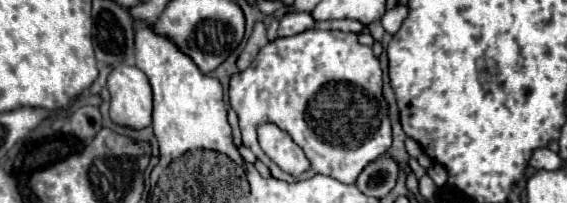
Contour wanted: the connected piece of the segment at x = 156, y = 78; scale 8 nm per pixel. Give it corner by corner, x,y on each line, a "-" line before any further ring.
135,21
135,65
147,75
153,87
153,131
159,139
159,165
150,174
150,186
157,184
161,171
179,155
191,149
211,149
225,153
235,163
245,165
231,141
227,109
221,83
197,69
191,57
181,53
173,41
153,31
151,21

